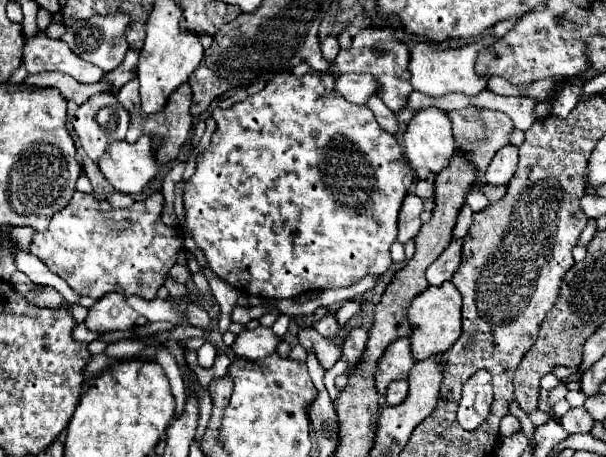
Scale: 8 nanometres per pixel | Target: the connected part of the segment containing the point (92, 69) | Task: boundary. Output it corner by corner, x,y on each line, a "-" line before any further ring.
39,30
27,40
23,52
23,66
29,74
57,70
84,84
97,83
103,78
101,68
85,62
83,58
77,58
77,54
73,54
73,50
65,46
65,42
49,38
45,30

